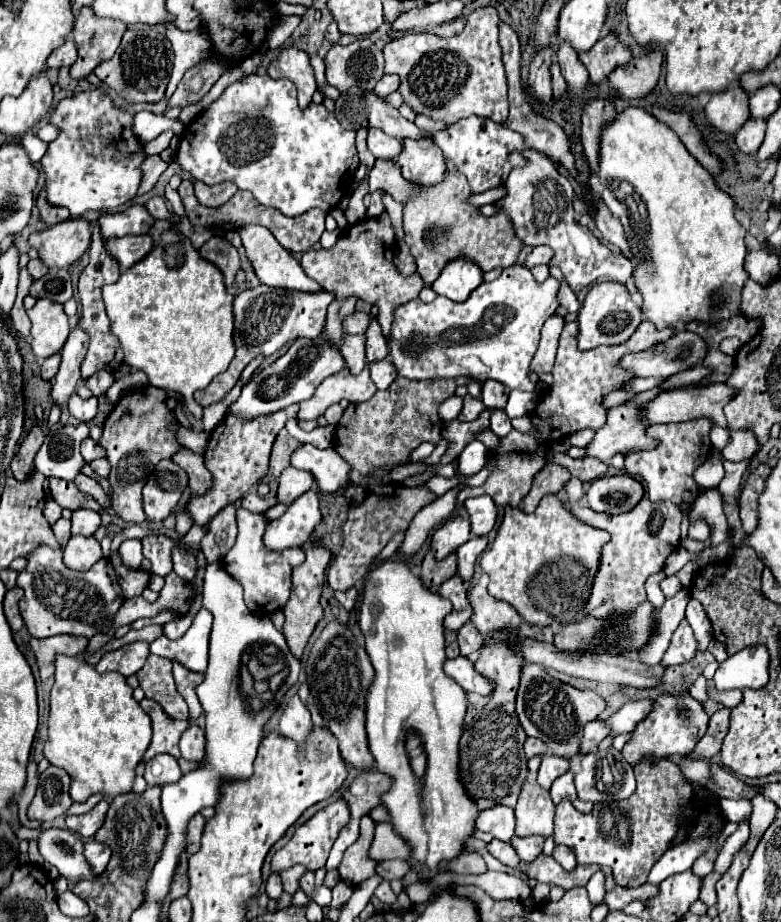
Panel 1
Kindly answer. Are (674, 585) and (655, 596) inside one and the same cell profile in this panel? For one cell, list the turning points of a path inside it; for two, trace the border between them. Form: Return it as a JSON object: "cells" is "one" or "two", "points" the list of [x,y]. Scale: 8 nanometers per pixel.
{"cells":"two","points":[[666,576],[662,583],[660,583],[660,587],[662,588],[662,591],[666,598]]}

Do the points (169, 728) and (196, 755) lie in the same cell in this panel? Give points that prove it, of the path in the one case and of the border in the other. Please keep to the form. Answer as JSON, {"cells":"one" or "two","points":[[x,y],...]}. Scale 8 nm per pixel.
{"cells":"two","points":[[181,756],[179,740],[182,736],[182,733],[188,728],[189,722]]}

